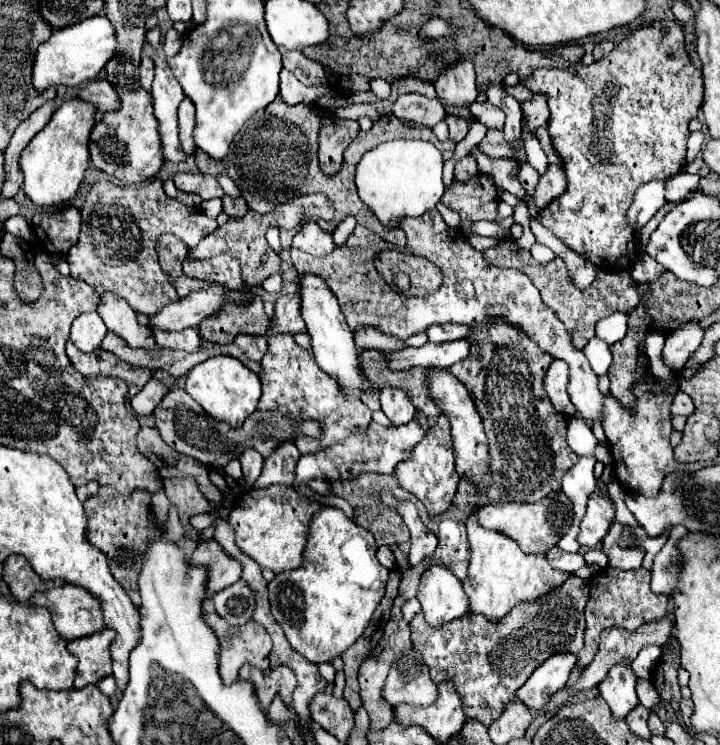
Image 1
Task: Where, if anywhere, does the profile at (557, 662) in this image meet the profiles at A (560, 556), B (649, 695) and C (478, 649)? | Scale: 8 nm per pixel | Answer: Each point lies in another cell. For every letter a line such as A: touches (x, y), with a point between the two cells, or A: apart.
A: apart
B: apart
C: touches (541, 665)

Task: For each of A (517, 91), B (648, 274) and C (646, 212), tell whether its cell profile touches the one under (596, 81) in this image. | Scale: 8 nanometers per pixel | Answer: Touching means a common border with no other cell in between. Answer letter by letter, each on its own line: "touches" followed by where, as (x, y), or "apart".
A: touches (528, 88)
B: touches (637, 260)
C: touches (633, 199)

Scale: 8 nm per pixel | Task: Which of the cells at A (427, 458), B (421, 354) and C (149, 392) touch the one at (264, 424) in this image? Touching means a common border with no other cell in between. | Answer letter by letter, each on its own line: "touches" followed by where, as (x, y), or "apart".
A: apart
B: apart
C: touches (159, 401)

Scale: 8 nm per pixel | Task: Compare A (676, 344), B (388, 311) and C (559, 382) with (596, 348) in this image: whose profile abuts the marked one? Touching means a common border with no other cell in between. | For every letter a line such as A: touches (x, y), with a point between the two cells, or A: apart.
A: apart
B: touches (589, 363)
C: apart

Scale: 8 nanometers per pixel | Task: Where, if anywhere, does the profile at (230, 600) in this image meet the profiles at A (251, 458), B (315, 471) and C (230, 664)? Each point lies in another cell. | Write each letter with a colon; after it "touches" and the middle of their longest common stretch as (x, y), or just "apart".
A: apart
B: apart
C: touches (240, 624)

